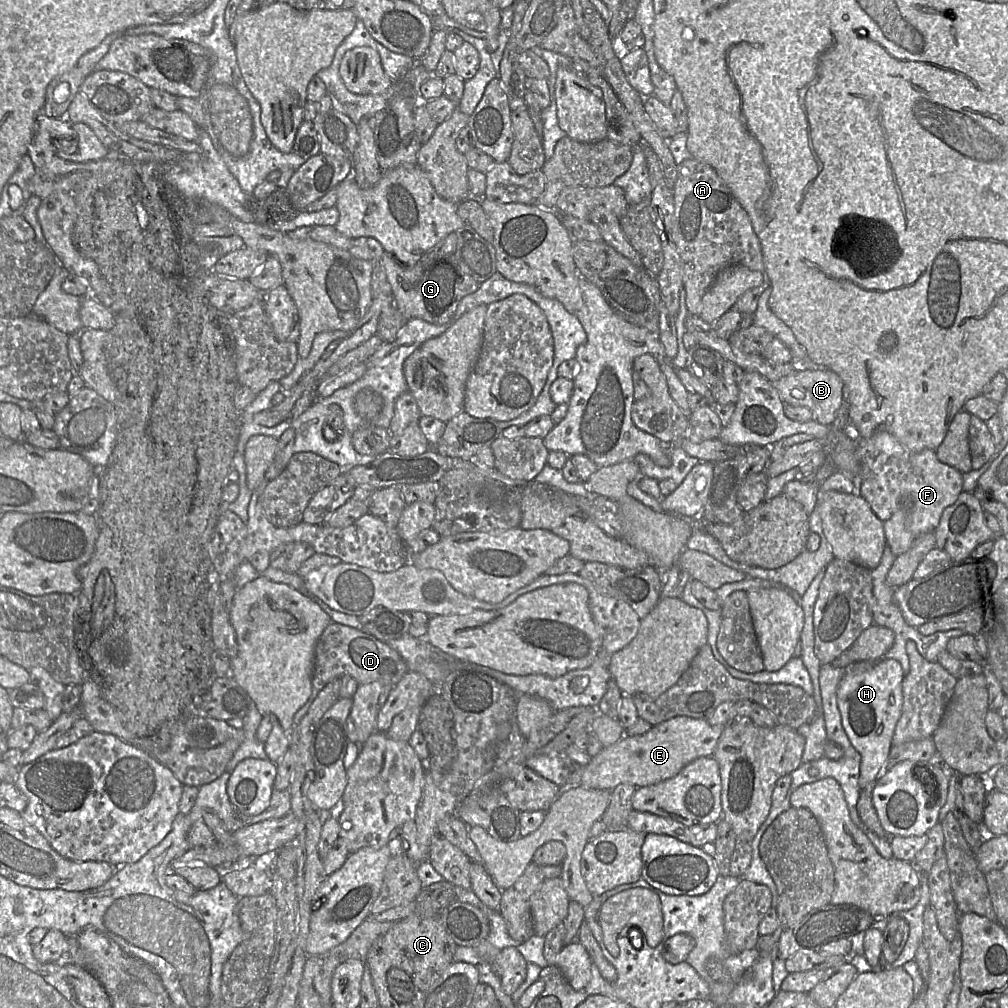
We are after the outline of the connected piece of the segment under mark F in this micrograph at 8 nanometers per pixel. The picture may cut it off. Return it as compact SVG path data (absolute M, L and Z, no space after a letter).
M879 432L869 438L856 438L856 455L859 459L860 487L857 492L883 524L885 546L897 557L905 553L921 535L934 532L942 511L953 504L962 492L963 474L940 462L935 451L924 449L911 452L887 432Z

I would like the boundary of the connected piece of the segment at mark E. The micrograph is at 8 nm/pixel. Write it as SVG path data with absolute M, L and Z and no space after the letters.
M677 716L652 726L643 735L624 735L617 743L602 747L589 764L571 769L568 787L612 791L620 784L637 788L657 784L675 777L694 760L713 756L723 730L722 726L710 725L707 719Z

